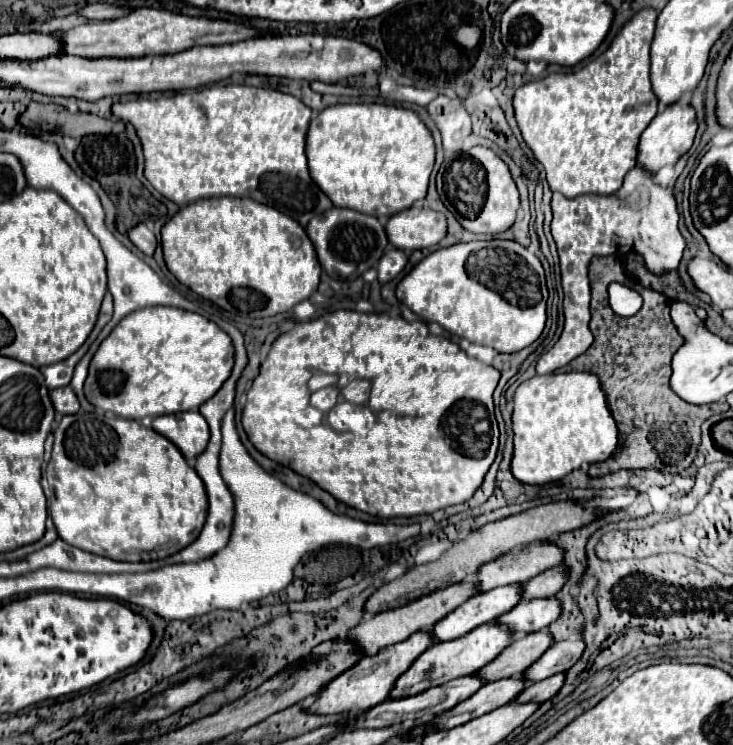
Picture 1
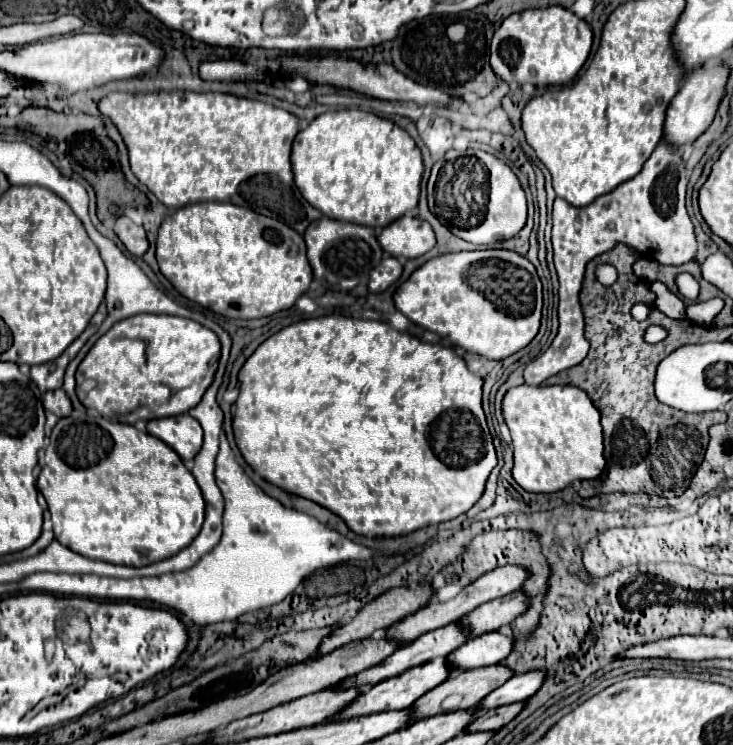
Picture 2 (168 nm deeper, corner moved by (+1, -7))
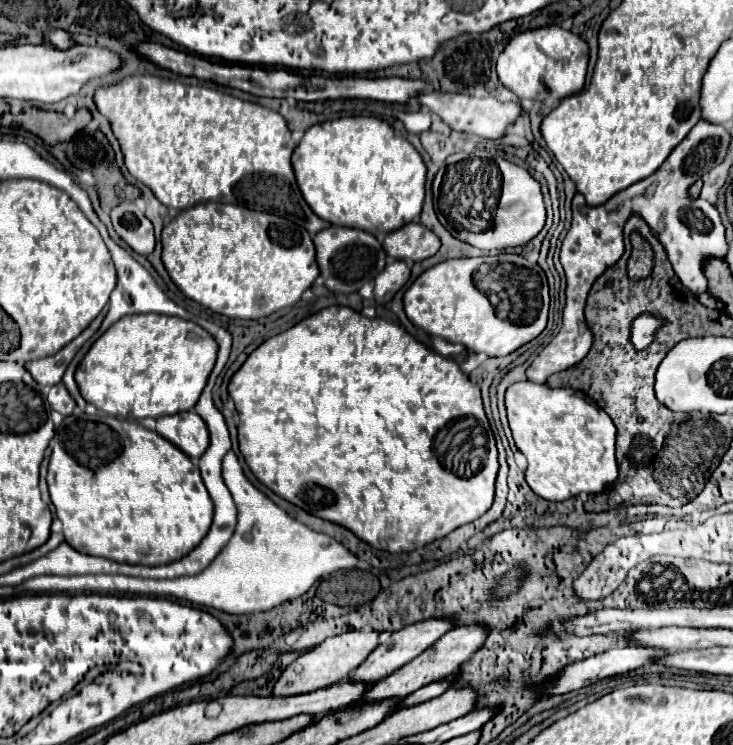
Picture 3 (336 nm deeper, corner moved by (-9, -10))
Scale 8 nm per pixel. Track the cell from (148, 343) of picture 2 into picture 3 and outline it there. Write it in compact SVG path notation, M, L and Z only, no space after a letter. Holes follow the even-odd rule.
M130 314L112 324L88 350L76 368L74 380L82 398L116 418L160 418L192 410L214 368L218 344L198 324L164 314Z

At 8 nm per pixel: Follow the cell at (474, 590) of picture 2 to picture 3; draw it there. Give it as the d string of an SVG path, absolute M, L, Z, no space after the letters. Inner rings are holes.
M442 618L442 620L424 620L412 626L406 626L394 634L390 634L354 672L352 680L358 680L362 684L374 684L378 680L384 680L386 676L390 676L392 672L396 672L398 668L402 668L404 664L408 664L410 660L414 660L418 654L422 654L426 648L430 648L430 644L434 644L440 636L444 636L448 630L452 628L452 620L450 618Z

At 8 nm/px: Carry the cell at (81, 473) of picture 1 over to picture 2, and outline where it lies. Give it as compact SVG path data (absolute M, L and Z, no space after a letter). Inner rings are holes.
M74 413L56 423L38 475L56 539L88 559L140 567L188 547L204 523L202 491L164 441L132 425Z

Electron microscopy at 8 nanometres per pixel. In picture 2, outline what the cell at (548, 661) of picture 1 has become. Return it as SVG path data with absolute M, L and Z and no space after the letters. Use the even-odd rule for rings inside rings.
M530 669L528 673L518 673L516 677L508 679L502 687L492 691L480 703L480 707L484 711L484 709L516 703L516 701L526 701L528 697L532 697L532 693L538 693L542 681L544 681L544 669Z

